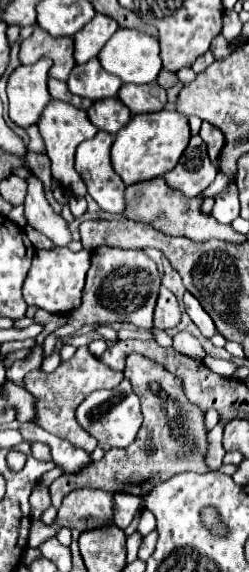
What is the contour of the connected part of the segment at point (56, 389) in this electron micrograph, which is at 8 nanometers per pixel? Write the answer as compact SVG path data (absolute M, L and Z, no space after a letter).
M79 347L75 351L75 355L67 361L61 363L53 373L45 375L41 373L41 369L31 371L25 377L25 389L35 397L37 401L37 425L43 427L45 431L71 441L75 447L81 447L83 451L91 453L97 447L97 441L93 441L93 437L89 437L81 425L77 425L75 419L75 409L79 407L79 403L93 391L97 389L113 389L117 387L117 383L121 383L123 373L113 371L111 367L103 365L95 355L91 355L91 351L87 347Z

